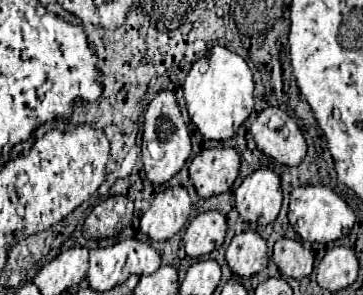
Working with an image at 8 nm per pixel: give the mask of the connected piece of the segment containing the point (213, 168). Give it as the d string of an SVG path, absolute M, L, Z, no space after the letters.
M233 147L203 149L189 165L189 177L201 197L229 191L239 175L239 153Z

